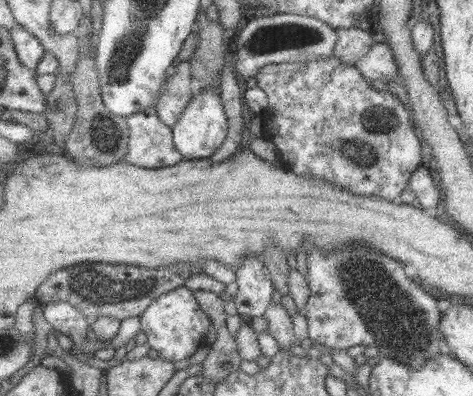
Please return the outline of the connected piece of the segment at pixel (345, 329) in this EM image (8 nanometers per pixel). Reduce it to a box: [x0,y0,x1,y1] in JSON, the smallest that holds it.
[307,242,445,370]

